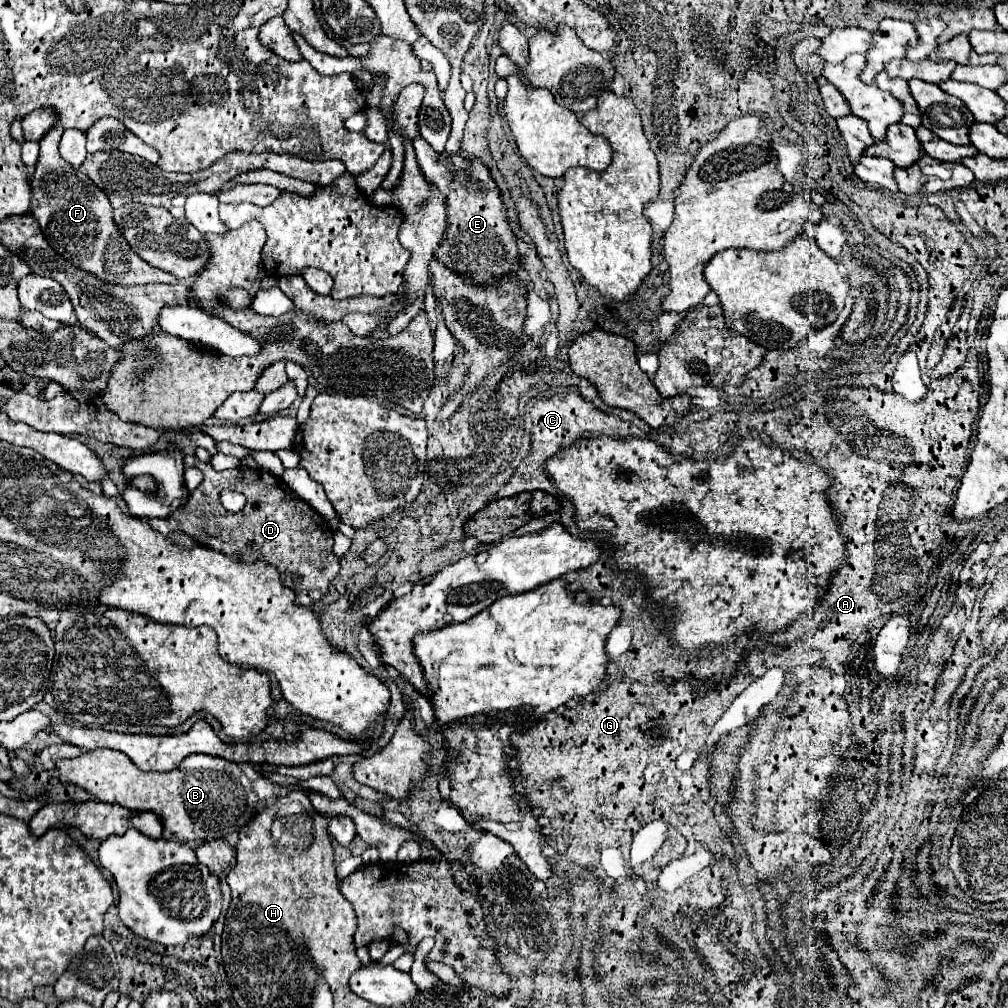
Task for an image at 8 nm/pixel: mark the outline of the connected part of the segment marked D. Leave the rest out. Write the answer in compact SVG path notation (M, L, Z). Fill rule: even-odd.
M186 456L184 460L186 466L198 466L204 474L204 480L200 484L198 494L192 496L192 500L188 500L188 504L174 512L168 520L150 520L150 526L158 532L162 532L164 536L170 536L170 532L184 532L186 536L190 536L192 540L196 540L202 546L210 546L214 550L222 550L224 554L238 554L242 556L242 560L268 560L268 564L276 566L282 574L282 578L292 576L290 586L296 592L296 604L298 606L308 606L312 602L318 602L320 598L326 596L328 592L328 584L332 578L336 578L338 570L340 570L340 560L332 550L334 544L334 534L330 530L330 526L326 524L326 520L314 512L304 500L300 500L278 476L264 472L264 470L246 470L242 466L232 468L232 470L224 470L224 472L216 472L210 464L198 462L196 456ZM222 490L236 490L242 492L246 496L246 506L240 512L228 512L224 510L224 506L220 504L218 496Z

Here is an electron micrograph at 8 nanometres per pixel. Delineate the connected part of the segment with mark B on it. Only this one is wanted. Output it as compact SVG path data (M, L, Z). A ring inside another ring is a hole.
M96 748L90 750L78 758L72 760L58 760L56 762L60 780L72 782L88 790L96 800L106 802L106 804L120 804L130 810L154 810L160 814L162 824L168 832L172 832L176 838L182 842L188 840L212 840L226 836L228 832L238 832L260 808L268 806L272 800L278 796L286 796L288 792L294 790L294 786L276 786L270 780L266 780L258 770L254 770L252 764L236 764L228 762L218 756L208 756L208 754L190 754L180 762L178 768L170 772L142 772L140 768L134 766L134 762L118 752L118 750L108 750L108 748Z

